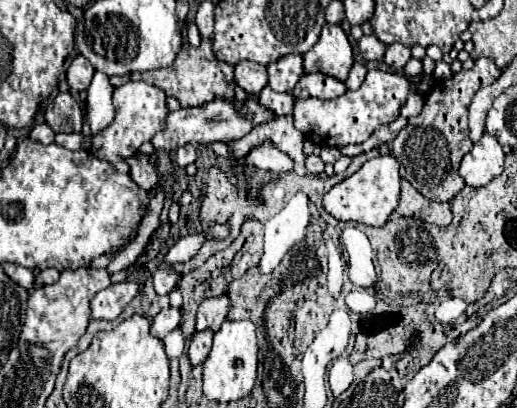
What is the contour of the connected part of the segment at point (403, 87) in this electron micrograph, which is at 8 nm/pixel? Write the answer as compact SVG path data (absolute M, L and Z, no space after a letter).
M375 68L367 72L363 86L355 92L347 90L343 96L333 100L307 98L296 101L295 128L317 146L343 148L347 144L361 144L373 134L375 128L379 128L381 124L389 124L399 116L399 110L411 92L413 86L407 76Z

